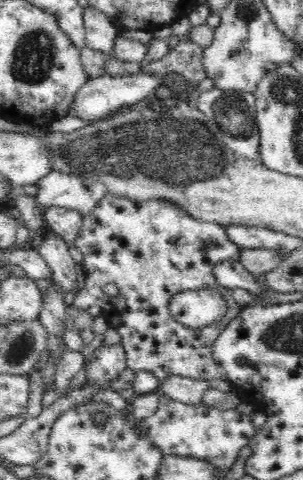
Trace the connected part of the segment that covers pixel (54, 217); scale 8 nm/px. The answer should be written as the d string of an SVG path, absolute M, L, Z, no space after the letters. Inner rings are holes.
M53 206L43 208L43 210L46 229L63 235L64 241L69 247L71 258L73 258L76 265L82 265L84 262L83 252L75 244L75 239L82 227L82 218L79 213Z

